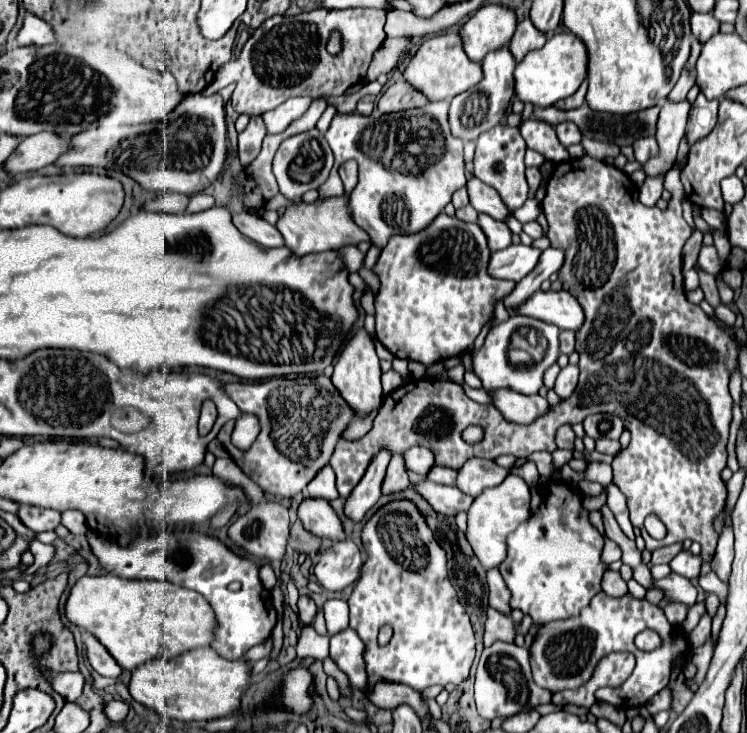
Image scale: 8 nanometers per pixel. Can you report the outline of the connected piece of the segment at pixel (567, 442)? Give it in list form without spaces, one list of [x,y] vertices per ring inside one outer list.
[[[562,426],[556,434],[556,444],[562,450],[574,450],[574,440],[576,440],[576,434],[574,434],[572,426]]]

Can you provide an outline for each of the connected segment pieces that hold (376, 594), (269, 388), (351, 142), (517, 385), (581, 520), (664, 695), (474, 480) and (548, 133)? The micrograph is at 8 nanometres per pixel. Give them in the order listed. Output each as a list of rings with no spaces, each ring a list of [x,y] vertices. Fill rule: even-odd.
[[[392,500],[378,508],[362,528],[362,546],[366,550],[366,562],[348,598],[348,606],[350,628],[354,628],[366,644],[364,660],[370,684],[378,680],[402,682],[410,688],[416,688],[416,692],[422,692],[424,688],[434,684],[446,686],[448,682],[460,684],[462,680],[466,680],[474,660],[472,624],[464,606],[458,602],[454,586],[450,584],[446,552],[444,548],[440,548],[440,544],[436,544],[436,538],[430,532],[418,506],[412,504],[412,500]],[[384,624],[392,626],[394,636],[386,646],[378,646],[376,636]]]
[[[304,376],[304,384],[290,378],[272,378],[266,382],[234,382],[222,388],[244,414],[254,414],[260,420],[262,432],[248,450],[238,450],[230,442],[230,422],[218,432],[220,444],[252,482],[264,492],[284,498],[302,492],[316,472],[328,464],[334,444],[354,416],[326,376]]]
[[[432,102],[424,108],[398,114],[374,112],[362,116],[352,112],[332,118],[326,140],[334,152],[334,168],[326,184],[320,186],[320,196],[342,196],[344,188],[338,168],[346,160],[356,160],[360,178],[350,192],[352,218],[380,250],[396,234],[416,234],[428,228],[450,202],[452,194],[466,184],[464,142],[450,134],[446,112],[448,102]]]
[[[510,316],[506,322],[494,326],[484,346],[472,354],[474,374],[482,380],[486,392],[510,388],[524,396],[534,396],[544,386],[544,372],[558,360],[558,332],[554,324],[528,318],[528,316]]]
[[[554,480],[540,512],[508,536],[508,556],[500,566],[500,574],[512,592],[510,606],[530,614],[534,624],[570,618],[580,612],[600,592],[602,572],[606,570],[600,560],[602,546],[604,538],[590,524],[580,496],[568,482]]]
[[[664,688],[662,692],[658,692],[658,694],[646,704],[646,708],[648,708],[648,712],[654,716],[654,714],[658,714],[658,712],[662,712],[662,710],[668,710],[670,704],[672,704],[672,690],[670,690],[670,688]]]
[[[472,458],[458,470],[456,486],[464,494],[470,494],[472,498],[476,498],[476,496],[480,496],[482,490],[502,484],[506,476],[508,476],[508,470],[500,468],[494,460]]]
[[[528,118],[522,122],[520,132],[522,132],[522,138],[526,140],[526,146],[544,154],[546,160],[552,160],[552,162],[568,160],[568,152],[558,142],[554,128],[548,126],[546,122]]]

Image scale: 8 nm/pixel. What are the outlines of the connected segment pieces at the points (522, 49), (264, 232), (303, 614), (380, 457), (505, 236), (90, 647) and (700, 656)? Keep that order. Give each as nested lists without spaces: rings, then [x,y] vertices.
[[[526,18],[526,20],[518,22],[516,34],[512,36],[508,48],[510,48],[516,64],[520,64],[520,62],[518,62],[520,58],[524,58],[530,50],[540,48],[544,42],[546,42],[546,36],[544,36],[542,32],[538,32],[538,30],[532,26],[532,22]]]
[[[254,212],[234,214],[232,222],[244,236],[248,236],[250,240],[254,240],[256,244],[260,244],[264,248],[284,246],[284,238],[280,236],[280,232],[272,224],[268,224],[262,216],[258,216]]]
[[[300,594],[300,598],[298,598],[298,612],[300,612],[300,620],[304,624],[312,624],[314,616],[316,616],[314,600],[310,596],[306,596],[306,594]]]
[[[380,450],[370,466],[366,468],[366,474],[362,476],[362,480],[358,482],[358,486],[352,490],[352,494],[348,496],[346,500],[346,506],[344,506],[344,512],[346,516],[350,516],[352,520],[362,520],[364,514],[378,502],[380,498],[380,484],[384,482],[384,472],[388,468],[388,462],[392,458],[392,452],[386,450]]]
[[[480,214],[478,224],[482,226],[492,252],[508,248],[512,244],[512,230],[504,222],[498,222],[498,220],[490,218],[488,214]]]
[[[84,634],[84,644],[86,644],[86,654],[90,660],[90,666],[96,672],[100,672],[102,676],[108,676],[108,678],[118,678],[122,674],[122,668],[116,664],[112,654],[92,634]]]
[[[712,636],[707,642],[697,648],[692,648],[690,652],[690,661],[698,668],[697,674],[692,679],[685,679],[686,686],[690,687],[693,683],[700,684],[707,673],[710,661],[714,652],[714,641]]]

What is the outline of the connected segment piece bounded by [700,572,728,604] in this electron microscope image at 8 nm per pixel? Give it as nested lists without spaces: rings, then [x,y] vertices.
[[[710,572],[708,576],[700,576],[700,586],[708,592],[708,594],[716,594],[720,598],[722,604],[726,604],[728,598],[728,584],[722,582],[714,572]]]

